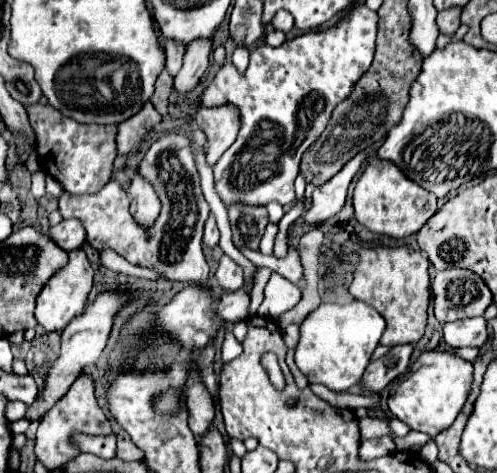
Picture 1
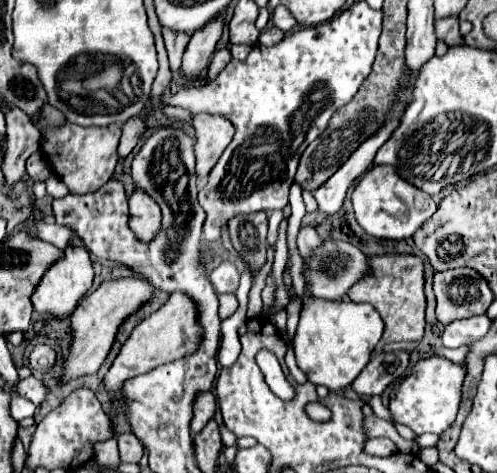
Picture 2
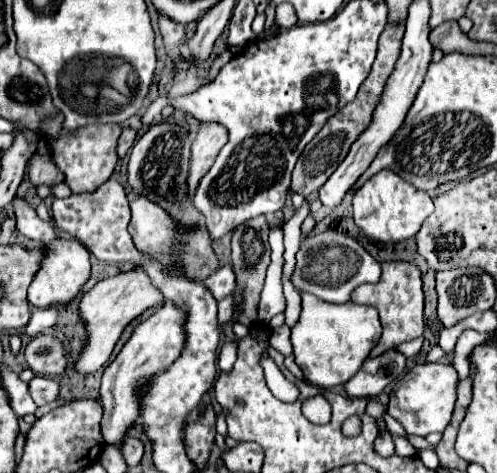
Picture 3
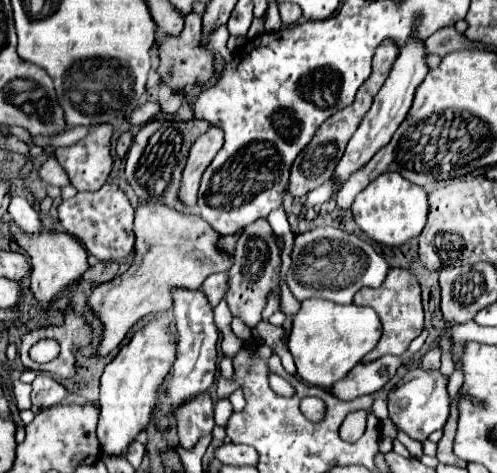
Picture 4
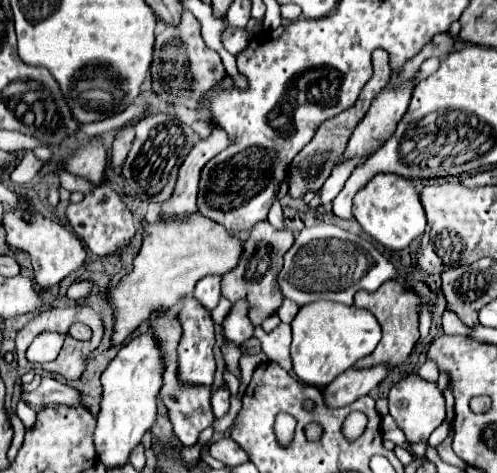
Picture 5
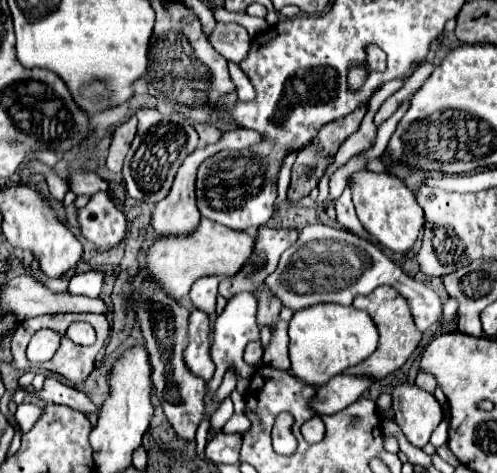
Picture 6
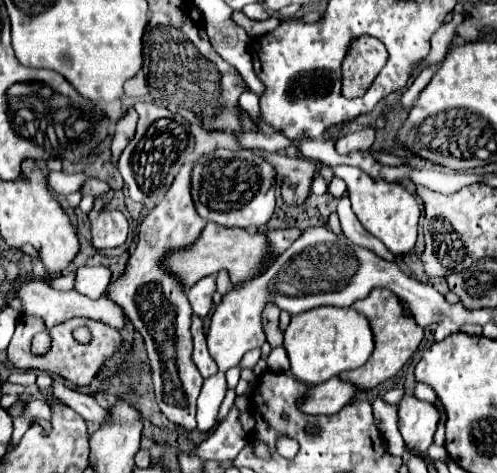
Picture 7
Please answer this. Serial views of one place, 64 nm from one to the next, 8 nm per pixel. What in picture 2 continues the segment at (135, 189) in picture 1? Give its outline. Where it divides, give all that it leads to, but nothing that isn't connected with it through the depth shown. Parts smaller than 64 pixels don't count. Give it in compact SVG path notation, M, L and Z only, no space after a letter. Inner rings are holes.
M136 190L130 196L130 228L140 242L150 244L162 228L162 212L158 204L146 194Z

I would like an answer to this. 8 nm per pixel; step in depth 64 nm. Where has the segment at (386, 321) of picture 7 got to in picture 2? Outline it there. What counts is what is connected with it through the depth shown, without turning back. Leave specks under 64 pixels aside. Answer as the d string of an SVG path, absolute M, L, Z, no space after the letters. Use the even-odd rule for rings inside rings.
M388 254L388 256L372 256L370 264L374 274L360 280L360 284L354 284L348 290L348 296L352 302L372 304L382 316L384 334L376 346L376 352L380 352L388 342L396 340L420 342L424 336L424 310L426 310L422 258L408 254Z

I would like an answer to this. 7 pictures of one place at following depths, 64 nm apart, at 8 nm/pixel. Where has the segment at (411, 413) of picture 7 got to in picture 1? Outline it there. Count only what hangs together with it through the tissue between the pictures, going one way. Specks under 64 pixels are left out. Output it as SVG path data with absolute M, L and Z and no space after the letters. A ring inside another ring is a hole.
M424 352L410 368L406 380L400 382L394 396L388 398L390 414L412 430L426 432L430 436L440 434L450 428L460 414L464 400L468 398L468 388L472 382L472 362L466 362L450 352Z

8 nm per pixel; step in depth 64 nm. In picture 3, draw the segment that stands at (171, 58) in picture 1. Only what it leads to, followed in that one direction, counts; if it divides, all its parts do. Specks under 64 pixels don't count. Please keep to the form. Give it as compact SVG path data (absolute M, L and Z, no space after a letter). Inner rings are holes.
M158 14L158 26L160 26L160 32L162 32L162 38L164 38L168 54L172 58L178 58L186 26L176 22L176 20L172 20L172 18L168 18L166 14Z

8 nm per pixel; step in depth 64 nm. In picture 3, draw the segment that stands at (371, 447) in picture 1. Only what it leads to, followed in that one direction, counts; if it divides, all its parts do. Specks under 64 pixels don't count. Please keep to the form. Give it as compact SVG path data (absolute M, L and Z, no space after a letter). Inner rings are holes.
M388 431L380 433L374 442L374 448L382 456L394 454L394 443Z

